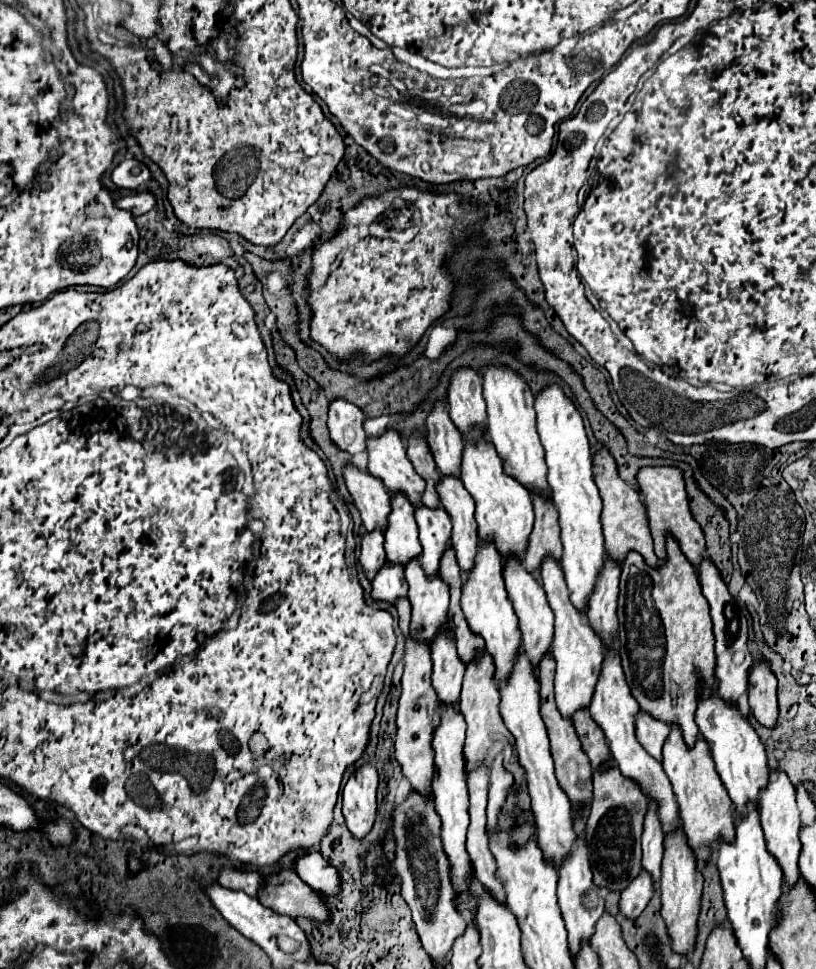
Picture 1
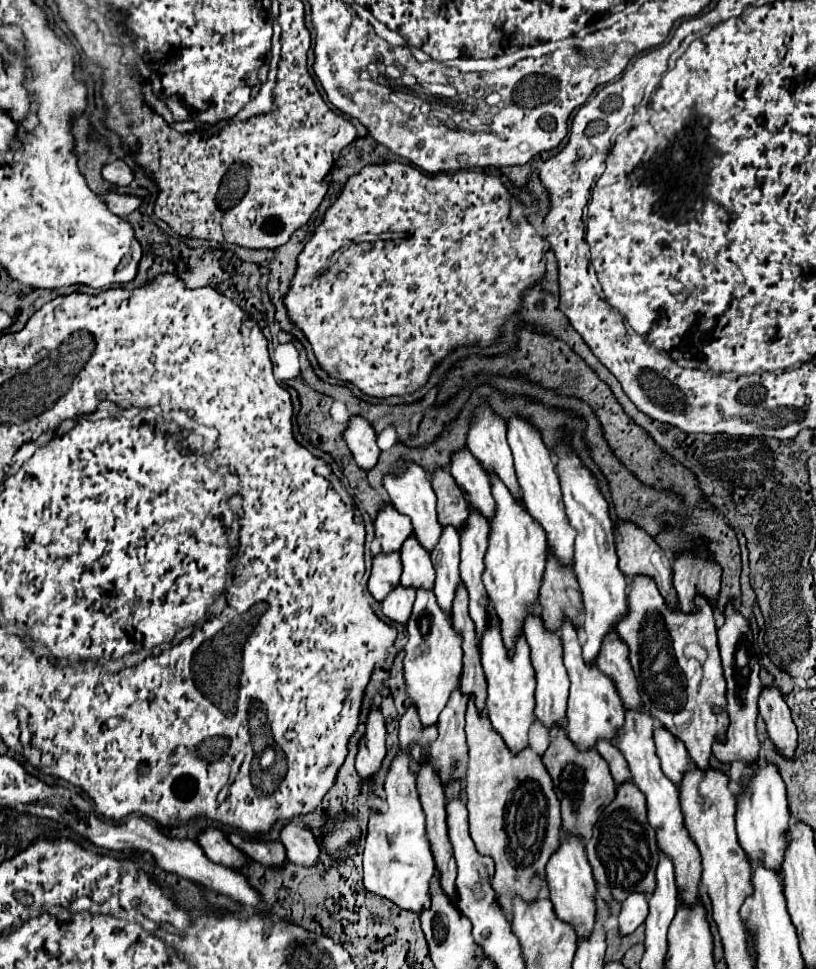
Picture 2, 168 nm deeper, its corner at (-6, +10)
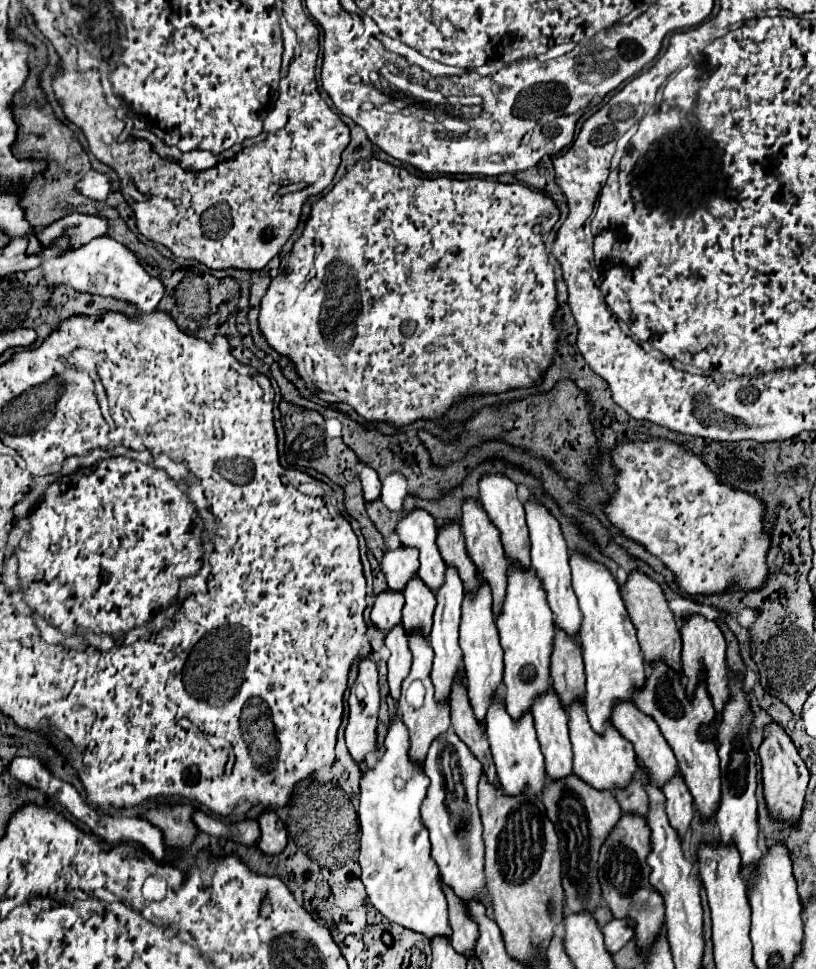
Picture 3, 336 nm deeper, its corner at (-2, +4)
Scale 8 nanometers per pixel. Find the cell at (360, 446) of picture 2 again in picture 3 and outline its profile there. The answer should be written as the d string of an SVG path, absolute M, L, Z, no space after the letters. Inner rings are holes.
M357 462L357 472L359 472L359 480L365 492L365 500L371 502L381 494L381 482L377 472L367 464L367 462Z

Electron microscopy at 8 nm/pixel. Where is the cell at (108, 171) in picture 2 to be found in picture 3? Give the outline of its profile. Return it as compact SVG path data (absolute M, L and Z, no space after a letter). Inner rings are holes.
M91 170L85 174L85 178L81 182L77 182L77 190L83 196L89 196L93 200L107 200L107 196L111 192L111 180L107 174Z

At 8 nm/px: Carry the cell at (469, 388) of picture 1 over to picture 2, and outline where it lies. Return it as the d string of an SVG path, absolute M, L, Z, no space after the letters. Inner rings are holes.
M481 406L475 412L467 436L467 448L485 470L491 470L491 474L499 476L499 480L515 494L515 498L521 498L519 482L513 470L511 448L507 444L505 422L495 416L489 406Z

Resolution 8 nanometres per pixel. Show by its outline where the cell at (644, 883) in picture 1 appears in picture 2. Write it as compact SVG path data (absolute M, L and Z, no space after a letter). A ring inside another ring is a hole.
M631 894L619 914L619 936L629 936L635 932L647 918L649 906L647 906L647 896L645 894Z

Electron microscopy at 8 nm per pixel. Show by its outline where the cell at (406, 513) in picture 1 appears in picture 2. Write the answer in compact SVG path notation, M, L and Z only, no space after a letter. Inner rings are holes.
M415 536L405 540L401 548L401 562L403 562L401 586L411 586L415 590L419 588L433 590L435 570L429 560L429 552L417 542Z

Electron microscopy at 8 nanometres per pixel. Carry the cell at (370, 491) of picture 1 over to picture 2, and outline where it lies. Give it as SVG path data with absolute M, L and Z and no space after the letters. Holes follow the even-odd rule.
M385 506L379 512L379 516L375 520L375 536L381 540L383 552L387 552L387 554L399 552L403 542L411 534L413 534L411 520L403 514L399 514L397 510L393 510L393 506Z

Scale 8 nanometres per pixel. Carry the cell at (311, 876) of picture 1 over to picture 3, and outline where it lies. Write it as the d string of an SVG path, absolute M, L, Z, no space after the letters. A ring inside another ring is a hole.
M263 812L259 816L259 826L261 826L259 850L263 850L269 856L279 856L287 848L285 824L279 820L275 812Z

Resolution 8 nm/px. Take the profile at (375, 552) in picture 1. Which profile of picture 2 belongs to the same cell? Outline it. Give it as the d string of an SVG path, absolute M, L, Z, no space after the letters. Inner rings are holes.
M377 554L373 558L373 572L369 578L369 592L377 602L383 602L393 586L399 586L401 578L401 560L399 554Z

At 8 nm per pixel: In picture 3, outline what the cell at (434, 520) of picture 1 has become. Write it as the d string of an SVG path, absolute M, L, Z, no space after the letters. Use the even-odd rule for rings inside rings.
M447 566L445 582L435 592L435 598L437 598L437 606L435 606L435 614L433 614L433 628L431 628L431 634L429 634L431 648L435 650L431 680L435 684L435 698L437 700L449 700L453 678L459 670L463 670L463 652L459 648L459 604L463 600L463 582L461 582L455 566Z

